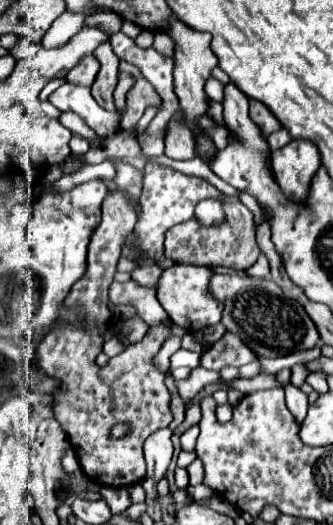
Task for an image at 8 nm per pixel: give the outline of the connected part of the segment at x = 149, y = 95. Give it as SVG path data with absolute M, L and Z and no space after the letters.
M120 62L120 70L122 72L128 72L128 74L134 74L136 76L136 86L126 94L128 98L128 108L126 108L125 114L120 122L121 130L131 131L132 127L138 123L144 110L154 106L154 108L160 108L162 106L162 98L158 96L158 92L154 90L154 86L138 72L136 66L128 64L128 62Z

